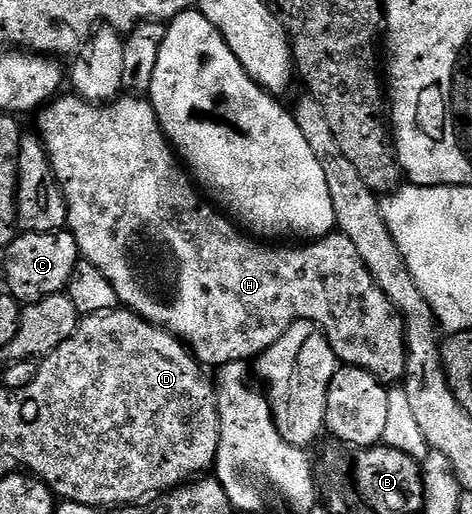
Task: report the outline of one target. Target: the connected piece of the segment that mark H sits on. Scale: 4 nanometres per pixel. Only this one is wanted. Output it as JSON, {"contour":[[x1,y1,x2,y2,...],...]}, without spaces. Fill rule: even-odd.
{"contour":[[75,95,64,96,57,96,55,100,39,110,40,118,36,121,37,127,40,128,38,136,46,147,56,181,64,193,68,208,67,232,74,235,80,248,81,258,94,263,94,267,98,267,98,271,102,271,102,275,110,279,110,287,118,291,118,299,123,308,179,339,204,367,209,367,208,365,219,367,235,361,251,362,267,351,282,336,287,326,293,325,296,321,312,321,320,326,326,339,332,344,337,362,370,371,385,383,396,383,403,378,404,320,401,319,400,312,386,299,378,283,374,283,366,263,362,263,358,251,354,251,354,243,350,243,343,233,333,231,327,237,321,237,311,243,296,243,300,245,294,246,293,249,279,249,276,245,259,245,256,242,259,240,245,235,235,224,232,226,222,214,215,213,208,205,200,205,200,197,196,194,197,186,193,178,182,168,177,154,170,148,164,133,161,132,151,101,140,95,121,95,111,103,93,103,83,101]]}

